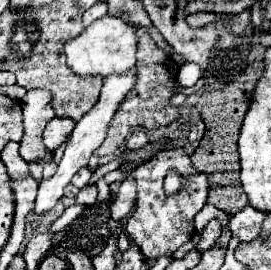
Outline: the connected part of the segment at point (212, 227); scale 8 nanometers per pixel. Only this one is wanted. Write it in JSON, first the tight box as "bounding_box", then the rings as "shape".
{"bounding_box":[197,219,221,251],"shape":[[[211,219],[211,221],[205,225],[203,233],[201,233],[201,241],[199,241],[197,249],[199,249],[199,251],[207,251],[209,247],[215,245],[215,241],[219,239],[219,235],[221,235],[221,221],[219,221],[219,219]]]}

